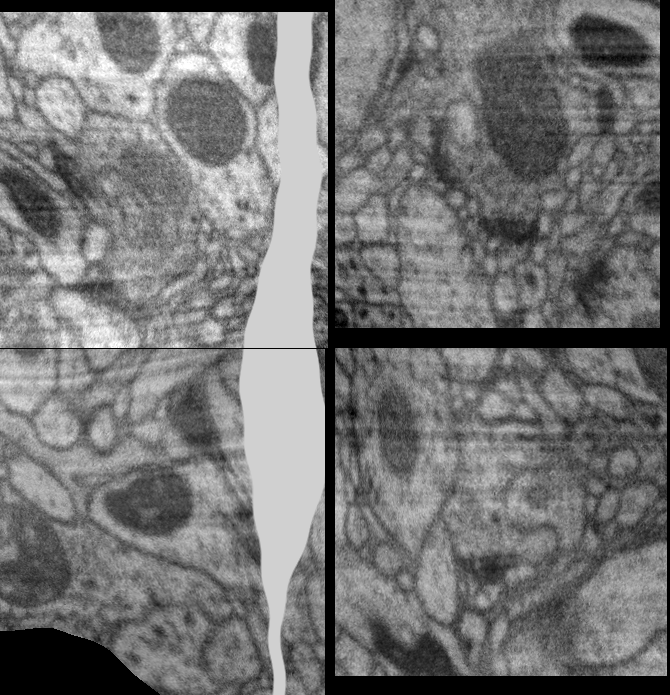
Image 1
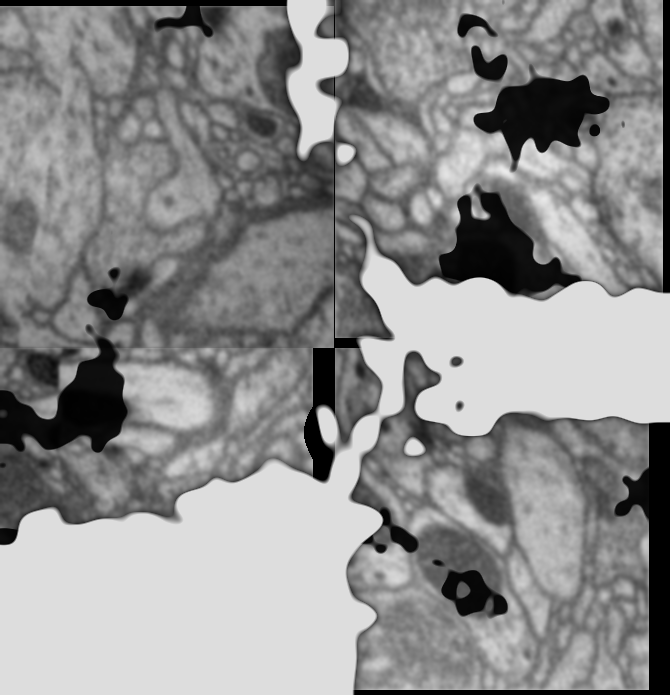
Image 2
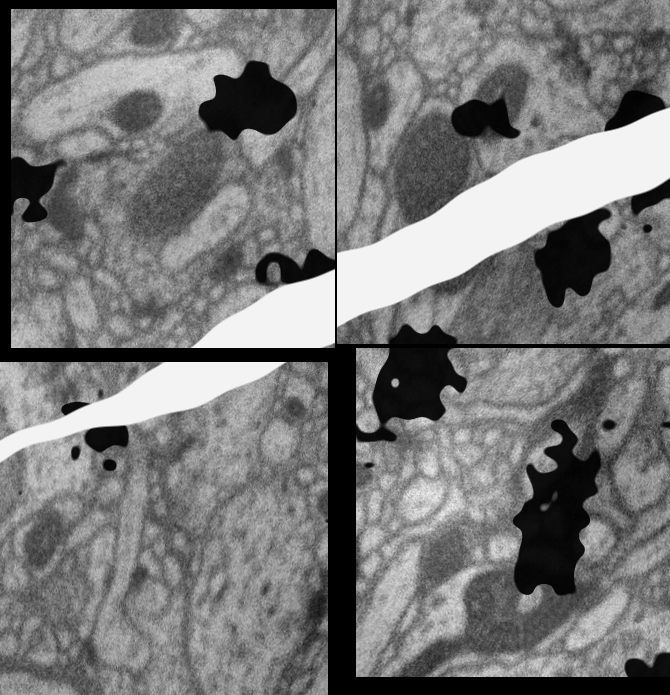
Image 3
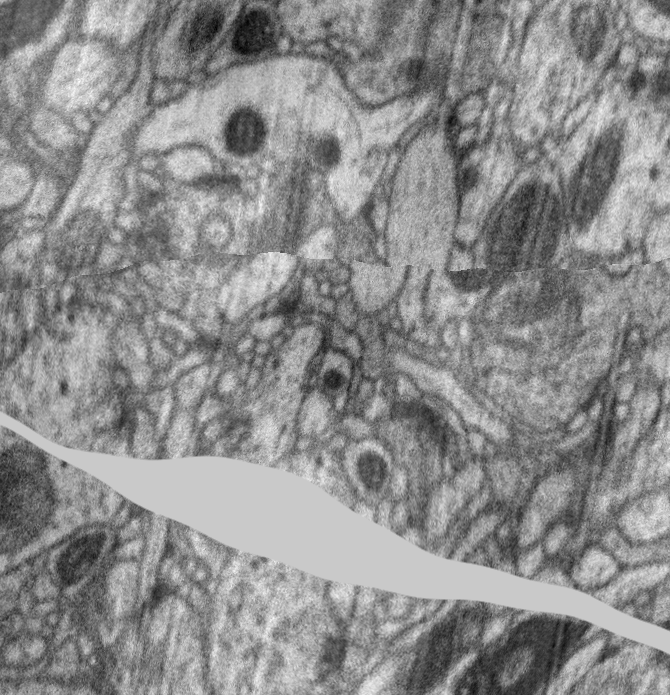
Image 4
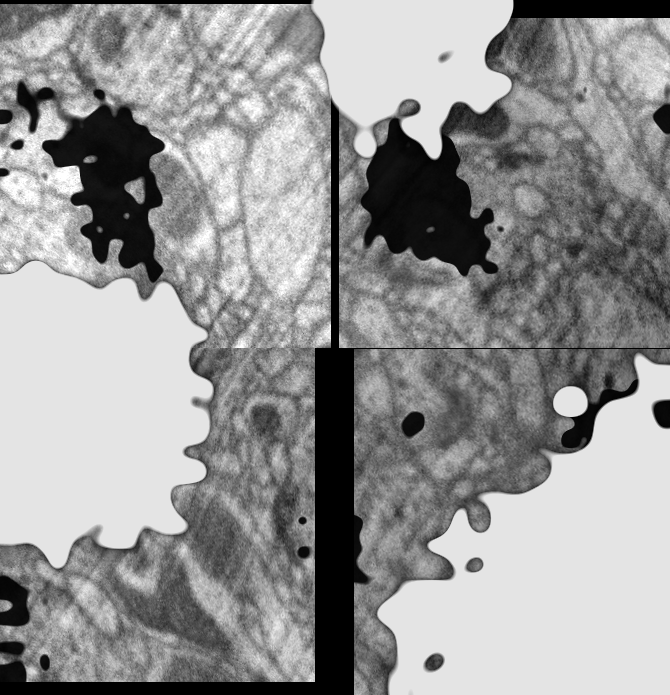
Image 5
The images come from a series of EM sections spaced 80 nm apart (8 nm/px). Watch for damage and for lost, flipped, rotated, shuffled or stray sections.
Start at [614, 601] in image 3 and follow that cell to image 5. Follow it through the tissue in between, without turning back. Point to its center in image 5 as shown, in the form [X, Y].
[89, 597]

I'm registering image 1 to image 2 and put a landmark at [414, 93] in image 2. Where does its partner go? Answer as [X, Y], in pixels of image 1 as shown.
[145, 297]

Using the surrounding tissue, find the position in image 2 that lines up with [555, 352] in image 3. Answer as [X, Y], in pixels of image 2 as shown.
[395, 53]

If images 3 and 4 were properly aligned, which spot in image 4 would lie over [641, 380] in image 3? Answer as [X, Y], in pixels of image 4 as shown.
[647, 427]

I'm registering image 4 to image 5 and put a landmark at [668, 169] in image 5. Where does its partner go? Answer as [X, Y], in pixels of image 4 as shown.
[50, 185]

